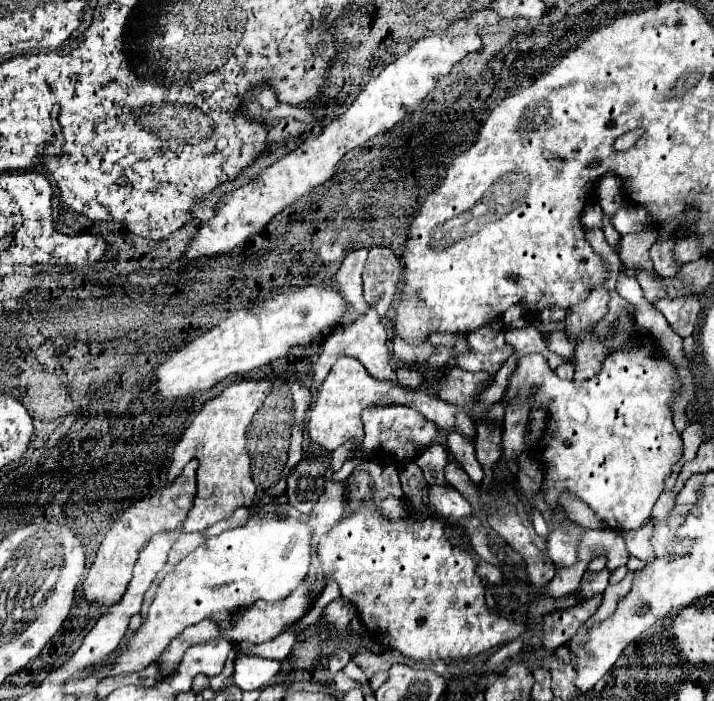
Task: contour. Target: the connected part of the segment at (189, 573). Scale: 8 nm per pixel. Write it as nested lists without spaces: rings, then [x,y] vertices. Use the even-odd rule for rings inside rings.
[[[253,517],[237,529],[209,537],[199,549],[189,553],[173,573],[163,577],[141,629],[129,639],[127,647],[113,663],[97,667],[97,677],[113,677],[145,669],[159,659],[171,639],[185,627],[207,617],[229,627],[233,613],[251,605],[255,599],[285,599],[307,575],[311,563],[311,537],[313,529],[309,529],[305,521],[289,517]]]

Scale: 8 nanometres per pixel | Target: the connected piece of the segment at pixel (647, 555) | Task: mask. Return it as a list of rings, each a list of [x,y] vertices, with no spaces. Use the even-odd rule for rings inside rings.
[[[649,520],[639,529],[622,533],[629,555],[646,563],[651,563],[655,557],[655,552],[649,542],[653,527],[653,522]]]

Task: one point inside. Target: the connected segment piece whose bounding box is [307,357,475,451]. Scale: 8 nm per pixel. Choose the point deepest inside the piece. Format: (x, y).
(347, 390)

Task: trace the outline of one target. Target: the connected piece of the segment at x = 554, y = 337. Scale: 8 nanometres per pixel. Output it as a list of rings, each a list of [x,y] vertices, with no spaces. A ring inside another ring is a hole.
[[[563,331],[549,333],[549,335],[547,335],[547,341],[549,341],[549,349],[551,349],[551,351],[555,351],[555,353],[561,355],[561,357],[565,357],[565,359],[573,365],[573,343],[567,343],[567,341],[565,341]]]

